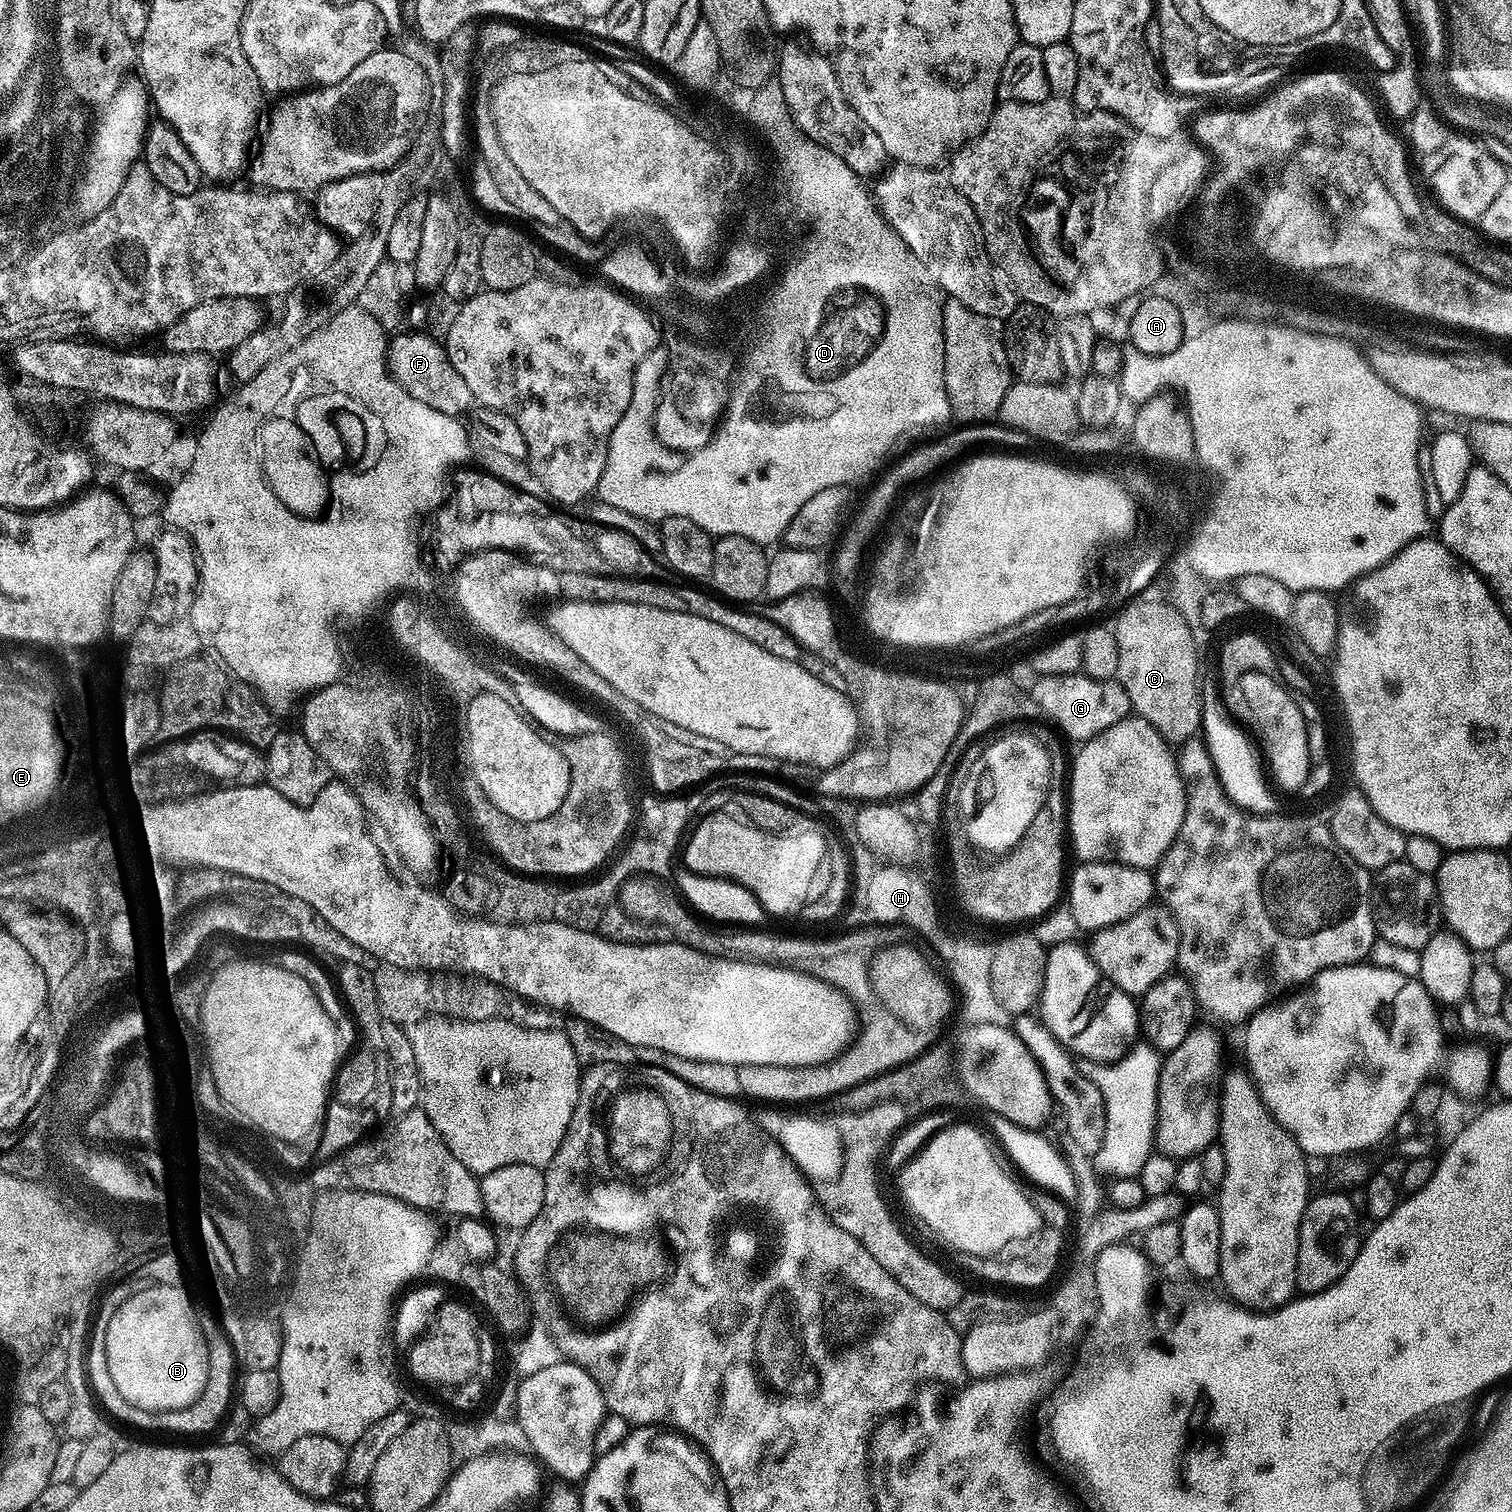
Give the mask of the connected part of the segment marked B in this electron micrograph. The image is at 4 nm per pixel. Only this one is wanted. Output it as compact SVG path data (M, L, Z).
M162 1284L151 1287L122 1301L116 1313L106 1320L106 1366L114 1386L118 1386L118 1394L122 1394L126 1402L147 1412L173 1412L190 1407L202 1394L208 1377L208 1344L199 1328L190 1296L181 1287L167 1288Z

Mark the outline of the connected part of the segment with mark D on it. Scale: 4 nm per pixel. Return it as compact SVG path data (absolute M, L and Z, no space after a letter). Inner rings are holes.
M856 284L856 290L838 290L824 294L824 304L814 310L816 326L810 336L804 338L800 348L800 370L806 380L817 385L829 385L836 380L851 375L856 369L864 367L888 341L888 324L891 313L883 293L872 290L870 286Z

